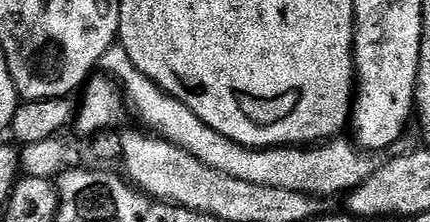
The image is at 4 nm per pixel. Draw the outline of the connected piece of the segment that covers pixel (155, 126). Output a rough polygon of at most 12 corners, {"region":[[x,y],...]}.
{"region":[[119,44],[100,69],[142,127],[235,180],[348,195],[375,162],[345,136],[252,150],[207,128]]}

